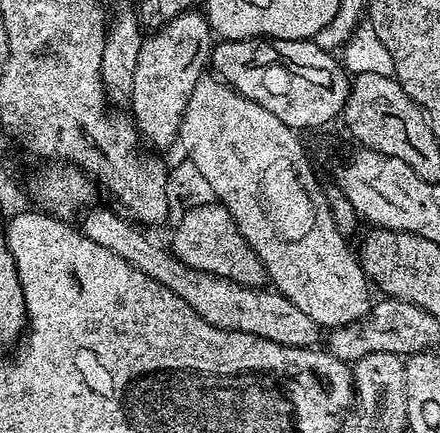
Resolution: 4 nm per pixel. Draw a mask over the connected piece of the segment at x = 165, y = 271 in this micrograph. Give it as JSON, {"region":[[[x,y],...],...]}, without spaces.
{"region":[[[102,207],[89,208],[80,228],[94,243],[120,255],[126,262],[156,279],[162,286],[180,296],[208,324],[218,329],[240,330],[254,334],[270,342],[284,346],[315,348],[320,342],[322,327],[310,316],[305,315],[287,297],[277,291],[236,284],[225,277],[212,276],[208,272],[191,269],[179,260],[171,250],[152,243],[137,226],[127,218],[122,219],[114,212]]]}

